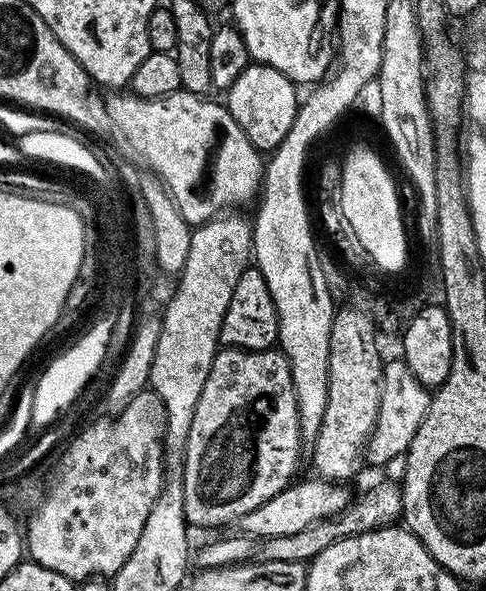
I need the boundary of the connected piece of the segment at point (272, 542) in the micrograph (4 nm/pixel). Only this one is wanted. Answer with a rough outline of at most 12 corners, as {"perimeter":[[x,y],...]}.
{"perimeter":[[381,481],[342,513],[264,538],[264,560],[309,563],[339,539],[401,520],[400,484]]}

